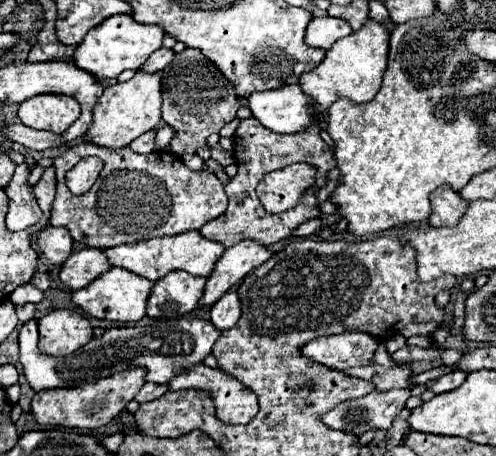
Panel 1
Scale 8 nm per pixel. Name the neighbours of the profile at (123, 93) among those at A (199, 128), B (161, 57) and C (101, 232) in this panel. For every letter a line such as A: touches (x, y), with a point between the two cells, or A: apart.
A: touches (160, 95)
B: touches (149, 72)
C: touches (104, 148)

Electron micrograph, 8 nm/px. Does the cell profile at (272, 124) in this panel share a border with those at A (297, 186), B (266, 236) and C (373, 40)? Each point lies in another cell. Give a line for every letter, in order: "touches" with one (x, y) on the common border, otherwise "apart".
A: apart
B: touches (280, 132)
C: touches (311, 102)

